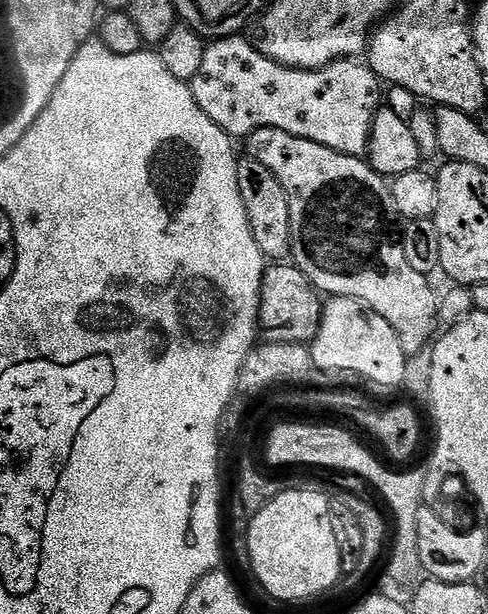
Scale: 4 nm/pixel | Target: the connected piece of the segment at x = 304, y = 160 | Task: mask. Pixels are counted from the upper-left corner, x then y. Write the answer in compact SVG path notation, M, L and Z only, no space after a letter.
M273 127L253 131L245 138L245 145L246 156L269 167L285 191L291 228L290 260L310 279L316 290L331 297L352 297L377 311L377 315L381 315L381 319L397 331L397 339L401 339L401 347L409 355L432 344L436 336L435 325L440 324L441 297L427 282L430 281L428 274L415 270L409 259L405 259L401 218L393 203L390 184L382 175L364 158L338 153L329 147L321 147L321 143L301 139L297 135L289 135L289 131L277 131Z

